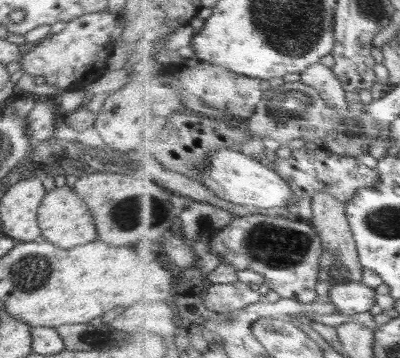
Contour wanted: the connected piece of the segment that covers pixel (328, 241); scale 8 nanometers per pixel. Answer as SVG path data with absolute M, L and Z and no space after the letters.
M322 191L312 201L313 224L325 243L328 256L345 265L353 281L362 281L365 267L360 260L358 240L354 236L347 208L347 203L329 191Z

